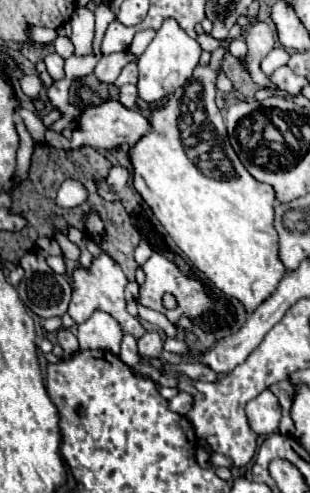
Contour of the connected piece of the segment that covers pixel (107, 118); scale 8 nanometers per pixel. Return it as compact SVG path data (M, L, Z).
M105 99L101 105L88 103L80 100L76 103L80 110L79 125L73 129L73 137L69 140L62 134L58 134L51 129L45 133L46 144L65 150L79 149L79 147L95 147L97 151L109 151L115 147L131 147L139 137L143 137L149 129L149 121L133 109L127 109L119 99Z

